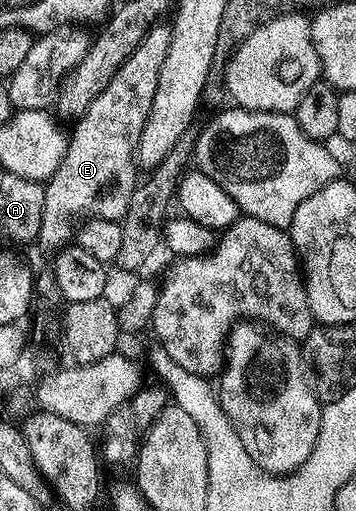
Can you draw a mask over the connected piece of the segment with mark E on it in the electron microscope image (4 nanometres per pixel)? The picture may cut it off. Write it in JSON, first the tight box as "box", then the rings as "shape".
{"box":[37,25,170,248],"shape":[[[155,25],[136,45],[132,57],[120,65],[118,72],[108,81],[104,93],[88,105],[88,109],[73,124],[74,132],[68,135],[66,152],[60,161],[58,168],[45,180],[44,209],[40,221],[40,233],[37,237],[39,244],[46,247],[59,248],[71,238],[70,218],[73,215],[81,217],[93,217],[95,219],[112,219],[121,221],[126,217],[128,201],[132,201],[132,193],[136,186],[134,171],[136,172],[136,156],[140,133],[144,129],[144,121],[148,121],[148,109],[152,109],[152,97],[156,97],[156,81],[160,81],[160,65],[164,65],[164,57],[168,57],[168,45],[170,44],[170,27]]]}

